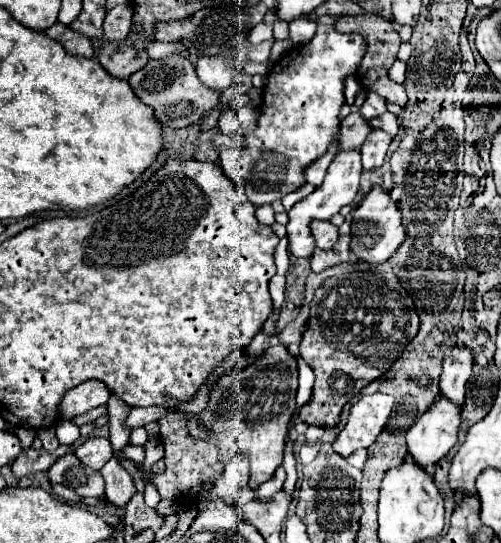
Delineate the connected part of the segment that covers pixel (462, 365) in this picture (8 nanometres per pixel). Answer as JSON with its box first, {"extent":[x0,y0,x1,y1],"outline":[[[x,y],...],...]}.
{"extent":[439,345,473,405],"outline":[[[465,345],[451,347],[443,357],[443,373],[439,379],[441,393],[457,405],[463,405],[465,385],[473,373],[473,351]]]}

